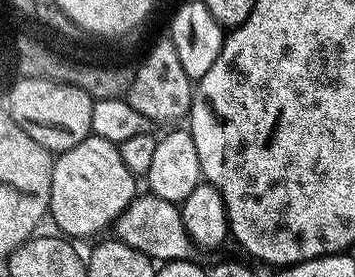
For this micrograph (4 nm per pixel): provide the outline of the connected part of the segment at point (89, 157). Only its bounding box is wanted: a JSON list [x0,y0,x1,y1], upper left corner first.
[49,134,139,240]

